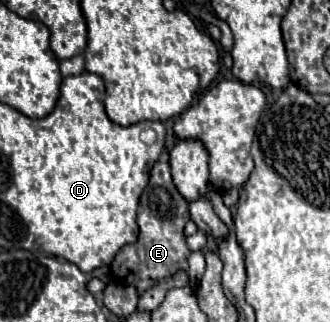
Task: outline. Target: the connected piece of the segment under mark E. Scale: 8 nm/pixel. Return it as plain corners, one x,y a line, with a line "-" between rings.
164,152
162,158
154,164
154,168
150,172
150,182
140,196
138,216
136,216
136,222
140,228
138,240
134,244
124,246
116,254
116,258
110,266
114,280
120,284
132,284
142,294
156,280
172,276
180,268
188,268
186,260
190,256
190,250
188,250
186,238
184,238
184,226
188,220
190,220
188,202
178,194
178,190
174,190
168,156

